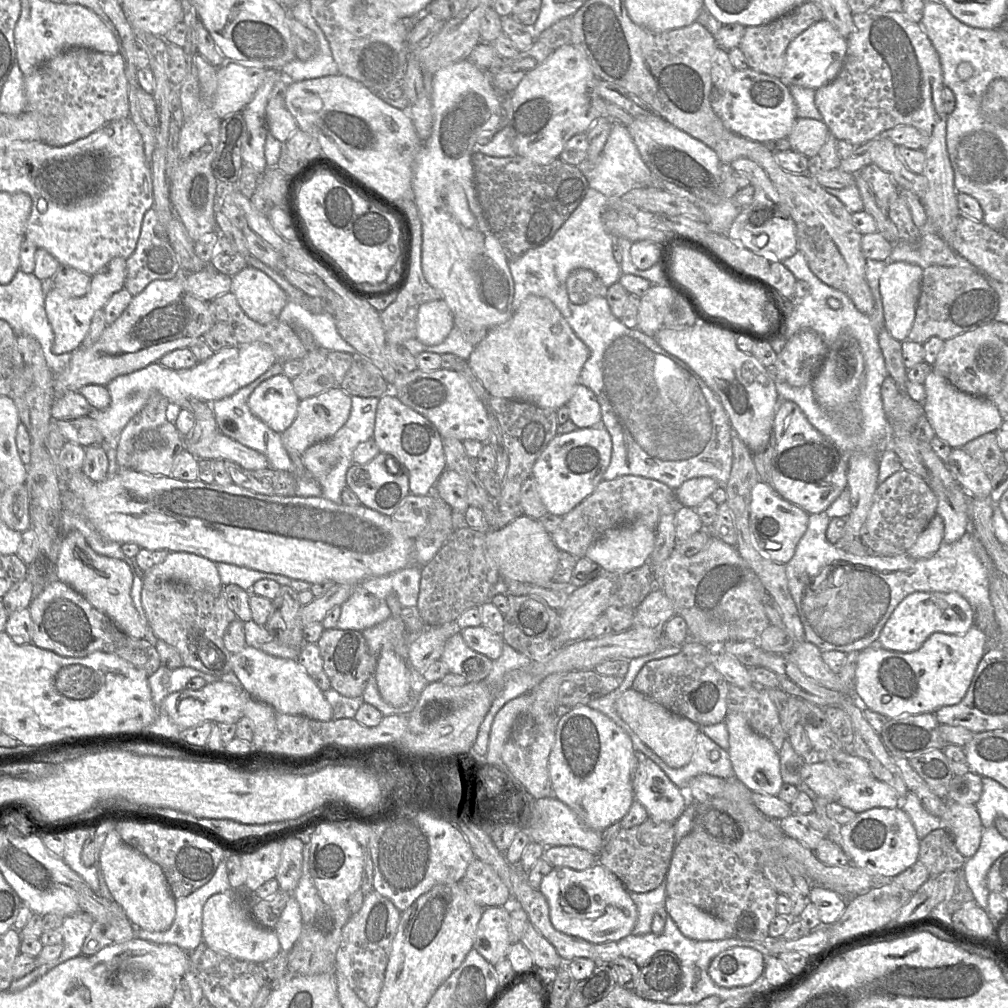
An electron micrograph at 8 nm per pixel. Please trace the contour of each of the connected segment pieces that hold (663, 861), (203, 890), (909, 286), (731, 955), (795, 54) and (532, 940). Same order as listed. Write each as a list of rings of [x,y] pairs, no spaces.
[[[648,817],[642,824],[621,829],[603,847],[598,863],[623,883],[629,892],[646,893],[664,883],[675,847],[675,822],[657,822]]]
[[[223,861],[218,866],[213,877],[206,884],[204,884],[203,886],[201,886],[186,897],[176,898],[175,918],[173,920],[173,923],[167,930],[160,932],[152,932],[134,927],[134,933],[136,937],[141,938],[143,940],[147,940],[157,944],[177,945],[184,951],[191,953],[203,942],[202,915],[204,904],[212,895],[229,890],[232,890],[232,888],[228,880],[226,861]]]
[[[890,261],[884,268],[879,280],[879,292],[882,299],[884,328],[898,341],[907,340],[912,328],[918,299],[921,292],[923,268],[904,261]]]
[[[733,947],[719,953],[710,963],[708,974],[714,983],[724,988],[747,986],[760,978],[766,957],[747,947]]]
[[[823,18],[790,42],[780,79],[787,86],[797,85],[816,90],[836,78],[844,63],[846,52],[846,39]]]
[[[529,921],[521,942],[531,953],[534,966],[539,969],[557,970],[562,965],[563,960],[555,947]]]

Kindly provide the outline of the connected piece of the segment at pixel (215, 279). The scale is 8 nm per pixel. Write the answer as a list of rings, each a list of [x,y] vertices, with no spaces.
[[[212,267],[188,274],[185,289],[192,296],[212,302],[216,297],[231,292],[232,277]]]

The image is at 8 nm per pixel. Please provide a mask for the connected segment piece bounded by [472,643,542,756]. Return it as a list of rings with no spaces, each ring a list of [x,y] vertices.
[[[504,643],[500,657],[493,661],[493,668],[484,680],[493,691],[493,700],[472,747],[475,753],[486,756],[489,744],[487,739],[490,736],[493,720],[503,706],[529,693],[542,680],[523,671],[531,662],[528,657]]]

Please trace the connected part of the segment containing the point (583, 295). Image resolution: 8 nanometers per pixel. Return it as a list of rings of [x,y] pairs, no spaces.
[[[578,268],[567,279],[567,293],[574,304],[585,304],[594,297],[605,297],[608,287],[591,270]]]

